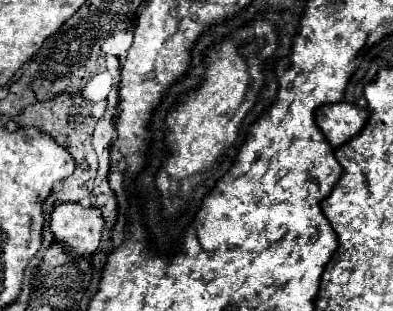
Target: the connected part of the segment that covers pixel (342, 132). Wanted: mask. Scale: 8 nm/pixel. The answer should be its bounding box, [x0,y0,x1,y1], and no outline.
[314,101,368,147]

